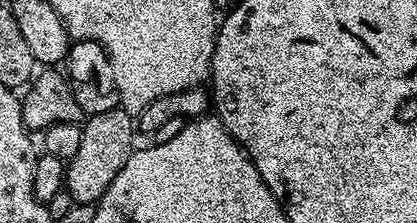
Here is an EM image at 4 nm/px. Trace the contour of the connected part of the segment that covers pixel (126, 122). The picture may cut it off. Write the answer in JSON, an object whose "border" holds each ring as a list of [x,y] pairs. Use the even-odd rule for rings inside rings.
{"border":[[[122,107],[109,109],[109,113],[97,113],[82,124],[81,145],[77,148],[77,157],[73,157],[65,167],[65,191],[71,194],[70,202],[98,204],[113,177],[121,173],[125,161],[129,161],[131,152],[136,146],[137,127],[133,117]]]}

